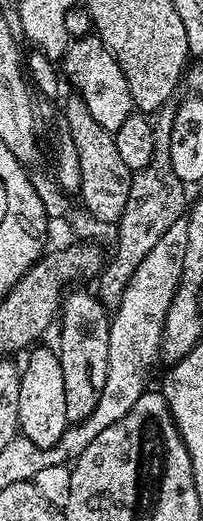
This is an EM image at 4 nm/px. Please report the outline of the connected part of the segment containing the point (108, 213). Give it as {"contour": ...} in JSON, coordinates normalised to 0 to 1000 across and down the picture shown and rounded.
{"contour":[[[384,182],[315,202],[315,232],[335,238],[325,257],[360,269],[365,284],[384,294],[384,315],[399,321],[399,355],[384,378],[399,378],[409,399],[429,401],[468,420],[517,428],[576,430],[621,405],[621,382],[640,382],[640,351],[655,326],[601,313],[581,299],[567,261],[502,244],[502,236],[473,234],[463,221],[424,207],[424,198]]]}

